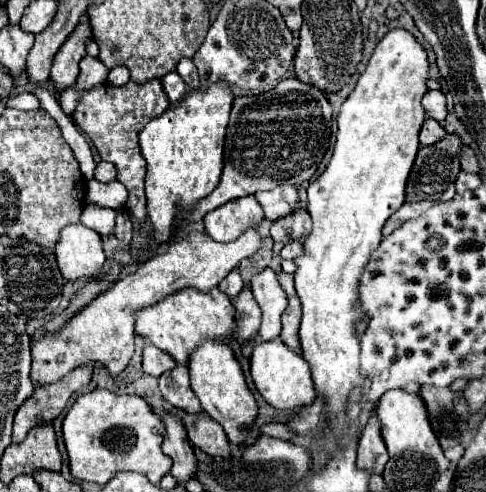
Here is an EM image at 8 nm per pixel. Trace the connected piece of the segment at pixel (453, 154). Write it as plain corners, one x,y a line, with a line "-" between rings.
447,135
445,139
441,139
437,145
431,147
421,147
417,153
417,159
411,167
411,175
407,179
407,189
405,189
405,203
401,205
401,209
385,223
383,227
383,237
391,235
401,223
419,217
421,213
425,213
429,207
449,201
455,195
455,177
461,171
459,165
459,149
461,149
461,139
457,135

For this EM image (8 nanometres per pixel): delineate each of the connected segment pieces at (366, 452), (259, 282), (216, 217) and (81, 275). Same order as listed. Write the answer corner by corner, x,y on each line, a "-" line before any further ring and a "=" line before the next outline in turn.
373,411
367,427
363,429
359,447
357,447
357,467
367,469
373,475
381,475
387,459
389,459
387,449
385,449
385,443
381,441
377,417
375,417
375,411
=
265,269
251,277
251,291
255,295
257,305
263,311
263,321
259,327
261,341
273,341
281,333
281,315
287,307
287,295
277,283
277,273
273,269
=
255,195
233,199
205,215
205,231
215,241
235,241
249,227
257,227
265,219
=
81,223
69,225
61,231
61,241
55,247
55,257
59,263
59,269
67,281
85,281
99,277
105,269
105,253
103,253
103,243
101,235

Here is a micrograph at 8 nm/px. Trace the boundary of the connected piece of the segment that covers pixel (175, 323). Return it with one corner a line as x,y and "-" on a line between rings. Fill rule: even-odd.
213,287
209,293
183,289
165,297
165,301
151,305
151,309
141,309
141,313
137,313
135,333
143,335
155,347
165,349
165,353
171,355
177,365
187,365
189,357
203,341
213,339
229,343
229,339
235,335
235,325
235,309
231,299
217,287

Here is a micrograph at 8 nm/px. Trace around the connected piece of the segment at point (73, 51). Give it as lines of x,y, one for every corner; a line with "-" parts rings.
83,17
71,37
63,43
59,53
55,55
53,69
51,69
51,83
55,85
57,91
63,91
71,85
75,85
77,75
79,75
79,61
87,55
85,45
93,39
89,19

